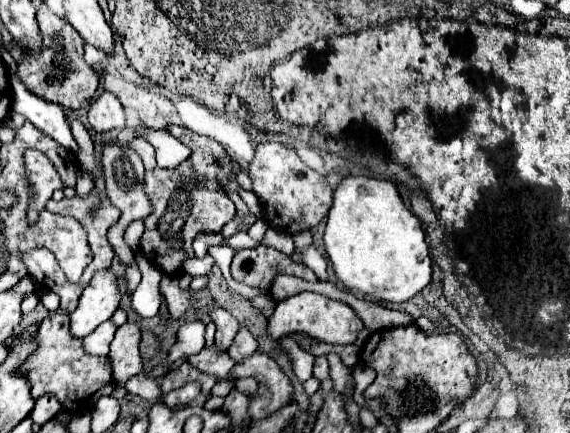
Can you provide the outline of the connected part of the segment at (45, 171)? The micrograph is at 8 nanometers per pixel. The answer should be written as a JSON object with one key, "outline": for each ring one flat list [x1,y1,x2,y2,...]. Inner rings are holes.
{"outline":[[25,149,23,163,25,163,27,183,29,183,29,193,31,193,29,209,27,209,27,223,35,225,41,209,51,199,53,191,63,189,63,185,61,185,61,179,57,175,55,167,41,151]]}

